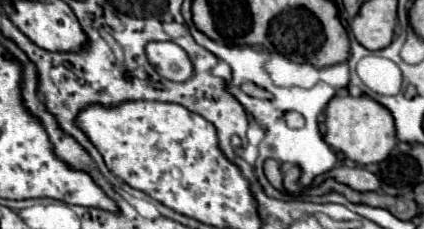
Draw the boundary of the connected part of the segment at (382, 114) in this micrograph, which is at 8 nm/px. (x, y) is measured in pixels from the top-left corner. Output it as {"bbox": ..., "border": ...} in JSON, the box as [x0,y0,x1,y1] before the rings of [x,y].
{"bbox":[323,93,395,165],"border":[[[347,93],[335,95],[327,109],[325,109],[325,127],[323,127],[323,139],[327,145],[343,153],[347,159],[355,161],[357,165],[369,165],[369,163],[381,163],[387,159],[391,149],[395,147],[395,127],[393,127],[393,117],[385,107],[381,107],[375,99],[371,97],[351,97]]]}

